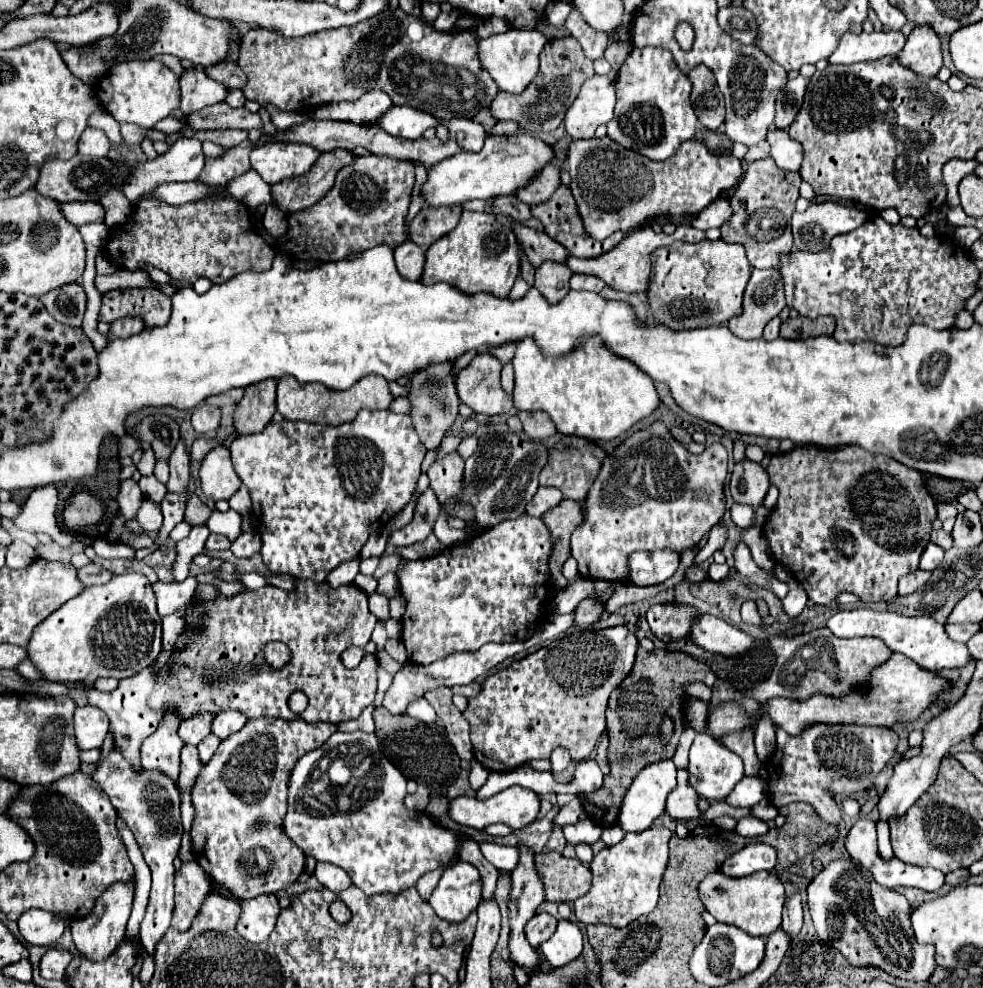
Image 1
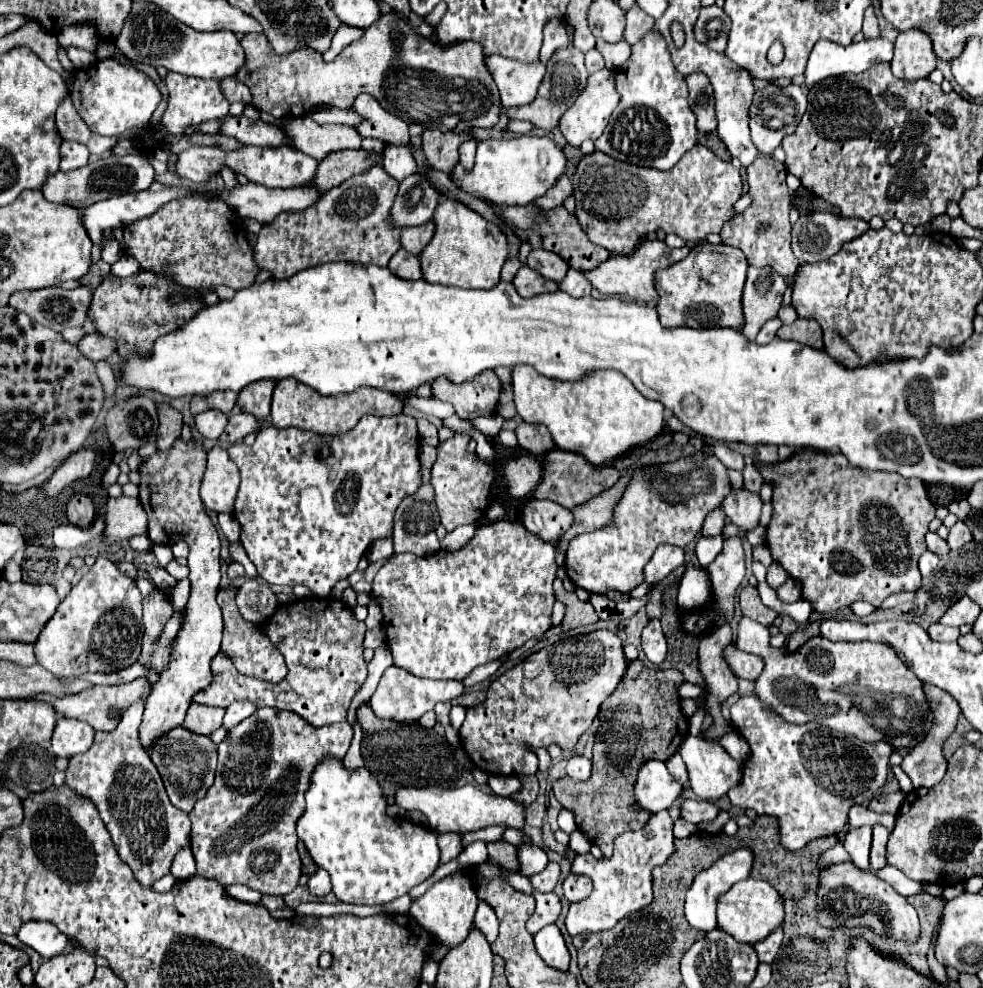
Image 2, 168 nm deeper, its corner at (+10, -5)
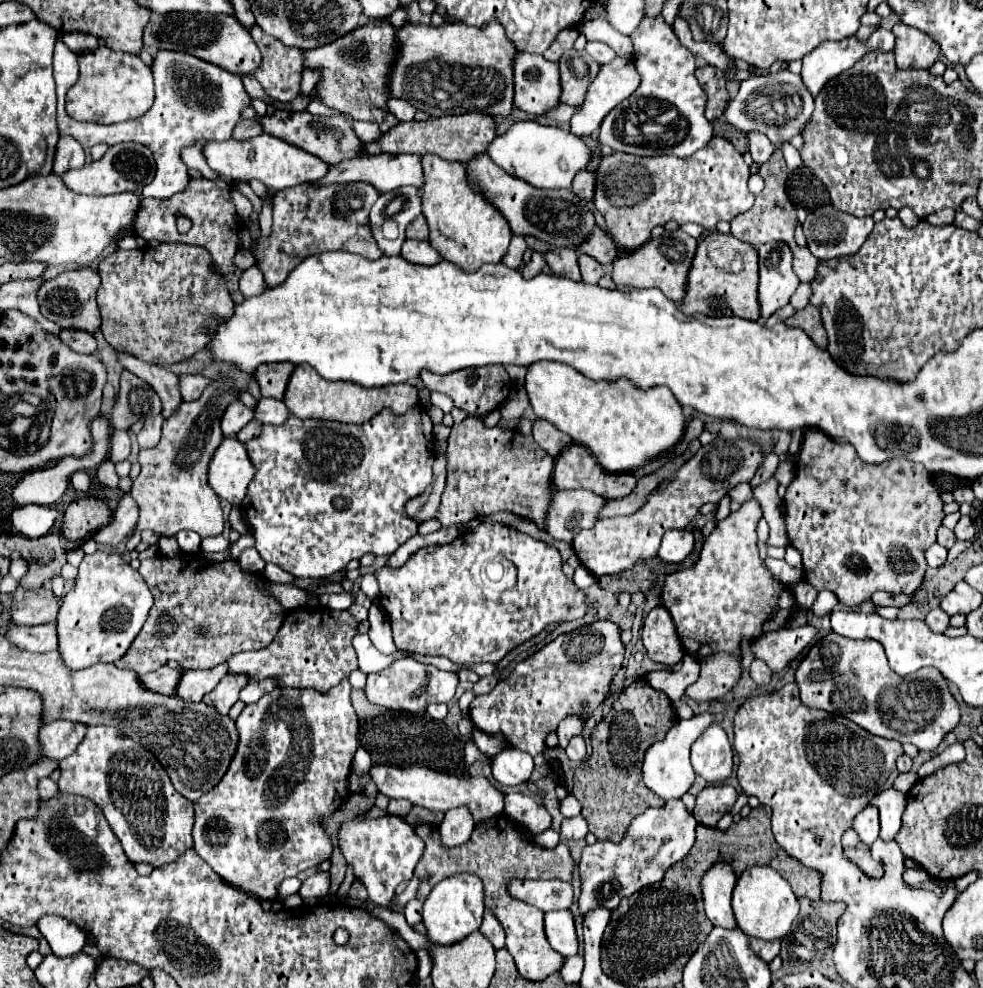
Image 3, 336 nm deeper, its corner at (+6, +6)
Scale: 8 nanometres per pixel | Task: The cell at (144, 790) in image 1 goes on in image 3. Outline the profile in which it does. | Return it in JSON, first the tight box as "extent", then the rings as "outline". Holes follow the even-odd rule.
{"extent":[59,727,195,867],"outline":[[[89,727],[77,749],[59,763],[59,771],[59,791],[91,799],[103,811],[125,855],[133,863],[161,867],[177,861],[181,853],[191,849],[195,823],[193,803],[175,791],[163,765],[159,765],[155,755],[141,743],[119,737],[113,733],[113,727]]]}

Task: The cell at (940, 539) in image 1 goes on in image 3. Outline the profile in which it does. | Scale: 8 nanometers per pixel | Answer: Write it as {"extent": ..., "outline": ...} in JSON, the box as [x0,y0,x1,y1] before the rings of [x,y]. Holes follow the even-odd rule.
{"extent":[937,525,955,549],"outline":[[[941,525],[937,529],[937,543],[943,545],[943,547],[947,547],[947,549],[951,549],[955,545],[955,533],[951,529],[947,529],[947,527]]]}

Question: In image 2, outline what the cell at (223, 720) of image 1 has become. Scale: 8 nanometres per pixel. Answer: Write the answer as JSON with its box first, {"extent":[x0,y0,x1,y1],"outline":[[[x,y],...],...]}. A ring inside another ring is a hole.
{"extent":[223,700,257,730],"outline":[[[247,700],[233,702],[233,704],[227,708],[227,714],[225,714],[223,726],[231,730],[235,724],[239,724],[239,722],[241,722],[241,720],[245,720],[245,718],[249,718],[255,710],[257,710],[257,708],[255,708],[255,704],[247,702]]]}

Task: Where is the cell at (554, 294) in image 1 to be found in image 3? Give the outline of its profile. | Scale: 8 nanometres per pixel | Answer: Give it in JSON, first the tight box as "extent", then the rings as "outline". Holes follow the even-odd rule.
{"extent":[521,253,549,279],"outline":[[[533,253],[531,261],[521,267],[521,275],[525,279],[531,279],[531,277],[535,277],[539,273],[549,273],[549,267],[547,267],[547,263],[545,263],[545,259],[543,259],[541,253]]]}

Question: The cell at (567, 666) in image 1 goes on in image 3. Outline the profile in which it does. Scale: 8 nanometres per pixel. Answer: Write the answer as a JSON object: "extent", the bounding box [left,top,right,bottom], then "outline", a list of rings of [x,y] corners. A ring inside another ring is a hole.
{"extent":[469,619,623,757],"outline":[[[603,619],[583,625],[559,635],[525,661],[519,661],[509,679],[499,681],[491,693],[473,699],[469,717],[483,733],[503,735],[509,747],[535,757],[545,749],[545,737],[557,729],[559,721],[571,715],[589,721],[595,707],[605,699],[611,679],[623,667],[623,659],[621,629],[613,621]]]}

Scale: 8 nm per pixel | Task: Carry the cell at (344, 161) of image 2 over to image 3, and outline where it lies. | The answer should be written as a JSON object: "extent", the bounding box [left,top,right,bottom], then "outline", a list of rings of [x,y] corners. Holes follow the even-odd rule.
{"extent":[363,113,495,163],"outline":[[[467,113],[467,115],[443,115],[443,117],[431,117],[427,121],[409,121],[409,123],[397,123],[391,127],[377,143],[365,143],[363,145],[363,157],[373,157],[379,153],[435,153],[447,161],[459,161],[467,163],[475,153],[481,153],[487,149],[487,145],[495,139],[495,123],[489,115],[483,113]]]}

